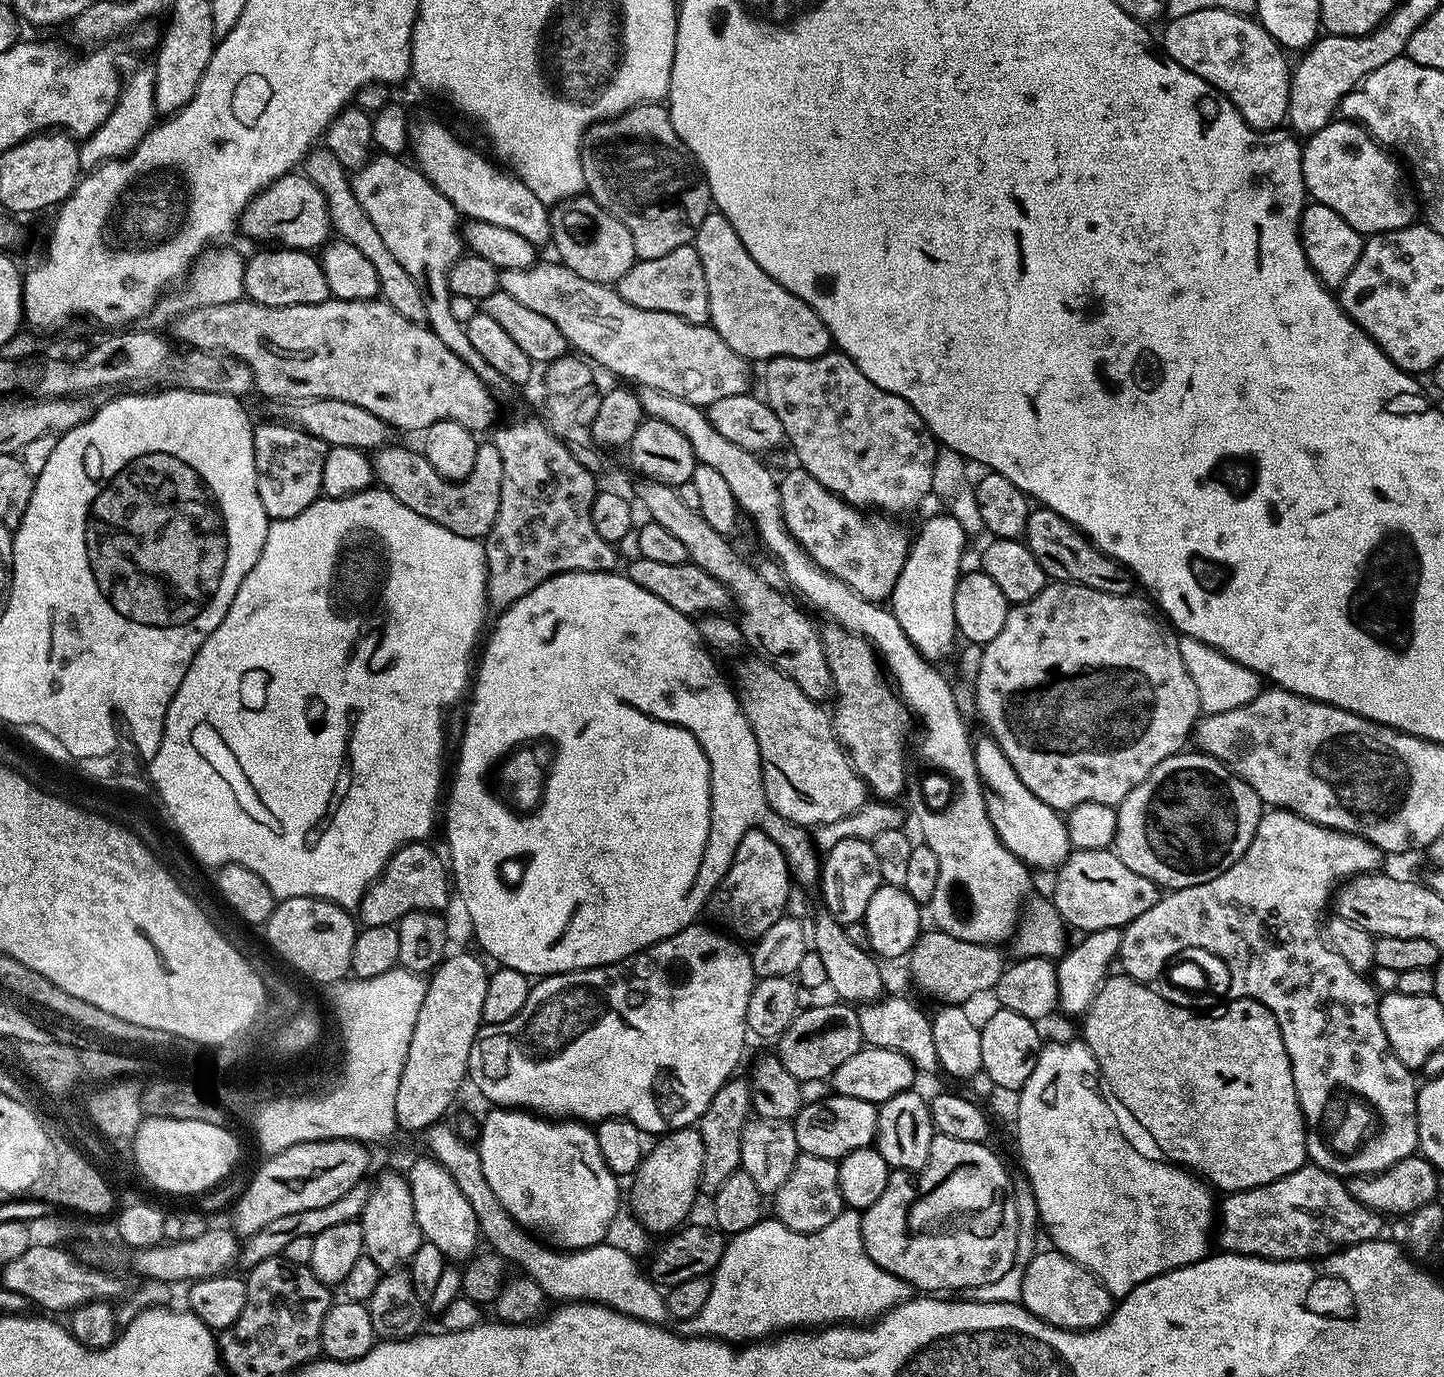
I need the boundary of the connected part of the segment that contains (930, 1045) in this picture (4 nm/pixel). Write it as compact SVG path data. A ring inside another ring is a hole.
M904 996L877 998L869 1003L861 1003L858 1008L858 1026L862 1030L864 1044L874 1048L898 1050L910 1058L917 1073L937 1071L938 1050L934 1046L934 1034L929 1013L924 1013L916 1004L911 1004Z

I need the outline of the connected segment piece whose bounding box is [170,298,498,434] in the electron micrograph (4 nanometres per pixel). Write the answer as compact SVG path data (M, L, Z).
M245 298L238 302L226 302L223 306L202 306L185 312L171 321L171 328L171 335L177 341L180 339L192 348L205 348L208 352L225 352L228 358L249 368L255 391L269 396L272 402L338 398L342 402L354 402L354 406L362 406L362 410L370 410L370 414L382 418L389 429L401 428L404 432L416 434L443 420L458 422L477 434L497 423L498 400L484 385L482 378L478 378L478 374L474 374L474 370L470 370L470 366L466 366L466 362L462 362L450 346L445 346L442 338L434 335L431 328L415 324L410 318L402 318L394 306L380 298L329 298L317 304L277 308L255 304Z

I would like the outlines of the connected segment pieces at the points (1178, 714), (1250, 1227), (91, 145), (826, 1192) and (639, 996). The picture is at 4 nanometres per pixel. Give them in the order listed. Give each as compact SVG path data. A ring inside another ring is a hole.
M1049 582L1033 600L1009 607L1002 630L998 630L998 634L990 643L983 645L981 669L974 679L979 719L984 719L985 726L992 731L989 732L991 739L995 740L997 746L1004 751L1010 766L1014 766L1018 778L1051 808L1067 810L1082 802L1118 806L1124 801L1126 794L1130 794L1134 786L1141 784L1163 760L1175 756L1187 745L1184 743L1190 740L1194 725L1202 715L1194 678L1190 678L1186 662L1182 662L1180 636L1167 619L1157 615L1151 603L1148 605L1142 597L1136 595L1100 592L1097 588L1086 587L1085 584Z
M1305 1166L1272 1184L1227 1193L1223 1197L1224 1205L1220 1204L1218 1208L1219 1247L1226 1252L1260 1256L1264 1260L1307 1260L1377 1239L1381 1235L1380 1220L1376 1217L1379 1215L1353 1193L1352 1197L1343 1182L1345 1183L1339 1175L1327 1172L1324 1168Z
M151 67L140 68L137 72L127 73L120 89L116 105L106 120L88 136L83 137L80 144L81 169L91 170L108 160L123 160L135 150L142 138L157 123L158 113L154 102L155 71Z
M801 1154L796 1158L790 1178L774 1193L776 1200L775 1219L778 1219L790 1230L796 1232L820 1232L828 1223L838 1217L845 1207L844 1199L840 1197L838 1186L839 1163L827 1160L821 1156Z
M695 922L678 934L636 952L627 960L619 960L617 964L601 964L598 968L584 968L581 972L560 972L556 976L537 979L529 987L526 1006L522 1006L522 1010L518 1010L518 1014L514 1014L510 1022L484 1024L481 1027L480 1033L474 1038L474 1046L470 1046L467 1070L470 1084L472 1080L473 1086L489 1100L489 1105L497 1108L519 1108L545 1118L567 1118L581 1122L619 1118L634 1122L634 1126L638 1126L644 1134L676 1132L680 1128L695 1125L706 1106L710 1106L710 1098L714 1098L714 1094L718 1094L718 1090L735 1073L732 1071L744 1052L746 1002L750 1002L752 988L758 979L756 971L752 969L752 957L743 943L729 938L715 927L703 928L701 924Z

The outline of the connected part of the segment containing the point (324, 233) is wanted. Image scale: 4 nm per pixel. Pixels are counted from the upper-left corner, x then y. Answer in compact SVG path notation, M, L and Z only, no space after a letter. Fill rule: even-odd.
M296 175L280 176L253 196L240 215L238 228L241 233L244 231L252 240L277 240L277 245L286 248L318 250L329 243L334 229L328 217L326 198L307 175Z

